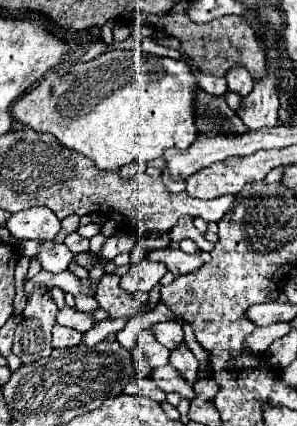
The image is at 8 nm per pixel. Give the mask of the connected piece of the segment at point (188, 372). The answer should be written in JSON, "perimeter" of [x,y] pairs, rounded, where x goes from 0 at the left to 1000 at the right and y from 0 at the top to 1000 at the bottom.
{"perimeter":[[[606,808],[606,817],[586,817],[572,826],[572,854],[633,901],[646,901],[667,887],[667,845],[653,840],[653,831],[633,822],[626,808]]]}

